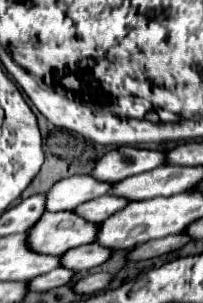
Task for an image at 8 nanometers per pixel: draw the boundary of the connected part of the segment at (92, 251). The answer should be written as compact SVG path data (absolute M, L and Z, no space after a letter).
M89 243L89 245L75 247L73 251L67 251L63 255L65 263L61 263L61 265L81 273L81 271L89 271L97 265L103 265L111 257L111 253L113 253L113 249L109 249L109 247L103 247L99 243Z

